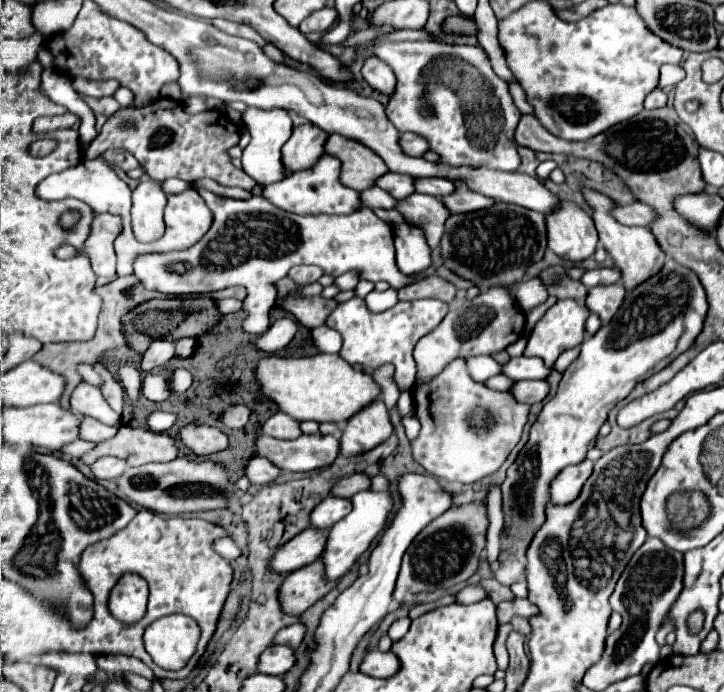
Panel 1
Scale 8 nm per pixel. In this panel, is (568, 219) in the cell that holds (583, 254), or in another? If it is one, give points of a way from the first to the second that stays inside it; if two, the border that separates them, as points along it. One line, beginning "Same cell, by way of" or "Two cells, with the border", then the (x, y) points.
Same cell, by way of (580, 255)

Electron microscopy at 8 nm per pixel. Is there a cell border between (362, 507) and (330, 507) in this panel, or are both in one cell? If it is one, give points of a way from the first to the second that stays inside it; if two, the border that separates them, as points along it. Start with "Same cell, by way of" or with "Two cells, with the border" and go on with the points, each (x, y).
Two cells, with the border (326, 533), (339, 520), (342, 520), (351, 512), (352, 504), (350, 499)

